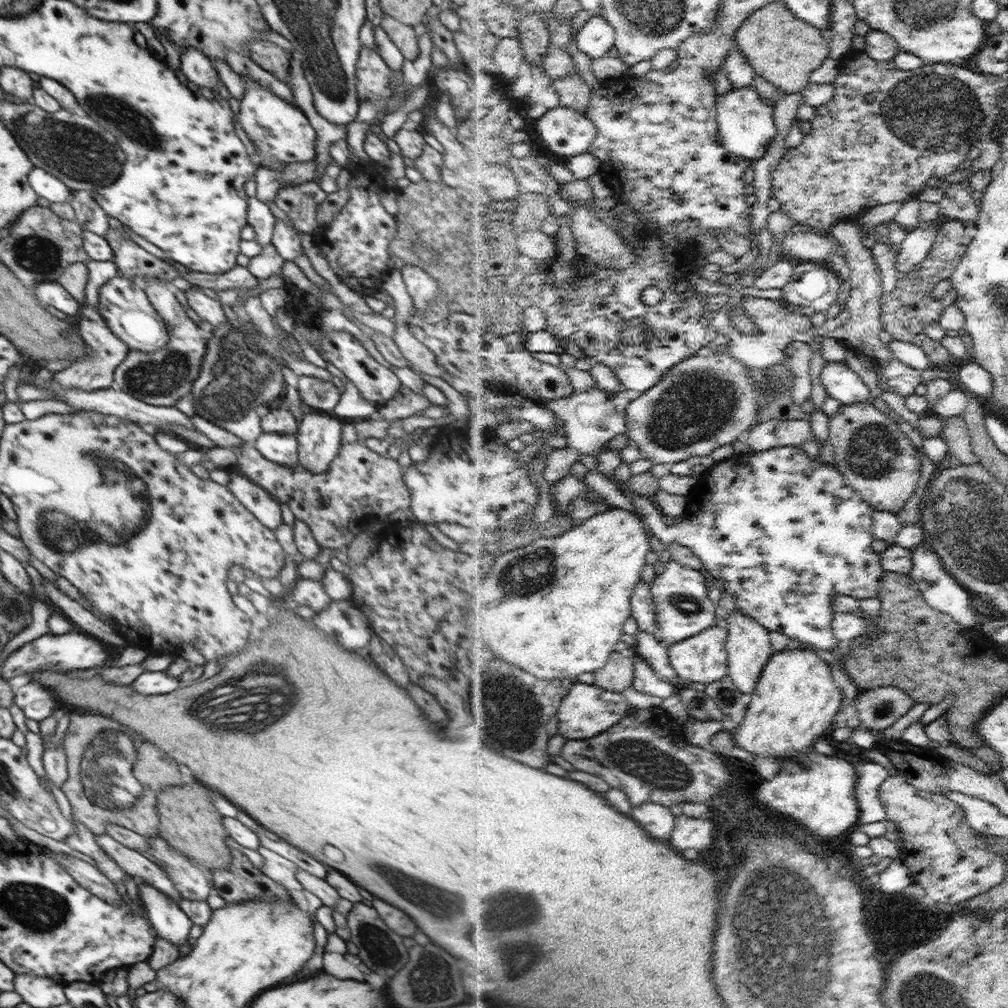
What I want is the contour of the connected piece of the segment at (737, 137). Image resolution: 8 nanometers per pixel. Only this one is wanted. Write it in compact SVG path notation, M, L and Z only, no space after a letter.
M756 87L734 88L726 95L719 96L720 140L724 148L748 162L756 164L764 159L779 135L775 108L778 101L771 100L760 93Z

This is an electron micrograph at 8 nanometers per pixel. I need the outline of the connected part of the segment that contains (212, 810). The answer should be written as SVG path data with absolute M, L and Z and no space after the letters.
M193 779L184 785L169 786L157 794L155 807L159 814L159 835L177 851L189 856L195 863L206 867L210 873L229 865L231 849L225 842L228 836L223 822L224 816L214 806L211 797L214 792L209 787Z

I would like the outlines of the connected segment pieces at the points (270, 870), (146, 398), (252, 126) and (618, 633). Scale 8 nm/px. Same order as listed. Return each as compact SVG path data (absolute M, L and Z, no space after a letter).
M262 845L257 848L257 851L258 854L264 857L264 864L261 867L261 871L266 876L269 876L287 890L302 889L302 885L296 879L297 866L291 860L264 848Z
M153 276L144 280L140 285L152 306L163 317L169 332L169 343L167 347L154 352L130 351L124 362L116 367L113 376L114 386L145 403L174 407L178 399L185 397L192 390L192 382L195 382L199 375L198 372L207 354L207 337L186 314L174 296L174 288L168 282L158 280Z
M240 76L242 82L244 82L245 95L240 100L240 115L238 116L239 122L242 128L246 132L248 139L254 148L256 154L261 159L262 164L260 166L266 166L272 161L282 161L286 164L308 162L316 158L316 132L310 125L308 118L304 115L303 111L296 109L294 105L291 105L287 101L280 99L280 97L266 91L262 86L252 82L245 76Z
M614 508L610 512L598 514L584 525L575 526L562 536L556 538L539 538L535 540L530 546L520 548L513 552L499 553L498 561L492 567L490 577L486 577L484 582L477 580L474 586L469 586L467 589L468 602L468 628L470 628L470 636L476 636L476 640L492 640L492 650L496 652L496 656L508 660L510 664L516 664L520 668L524 668L526 672L538 676L538 678L548 678L548 680L556 680L556 678L572 678L586 672L596 673L601 668L607 666L611 659L612 653L616 650L618 642L624 636L624 626L628 622L628 618L632 618L632 599L639 584L642 582L644 576L644 568L648 563L648 556L652 551L652 540L648 535L647 522L638 516L636 512L624 510L624 508Z

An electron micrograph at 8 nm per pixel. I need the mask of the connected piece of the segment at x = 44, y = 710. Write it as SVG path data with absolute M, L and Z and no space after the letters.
M34 680L15 692L15 703L24 711L27 718L39 723L52 714L56 701L57 697L48 687Z

